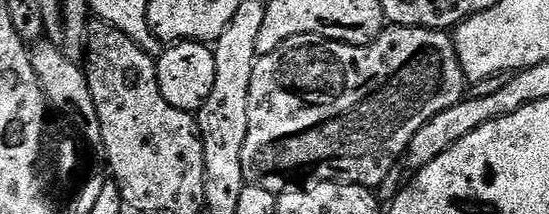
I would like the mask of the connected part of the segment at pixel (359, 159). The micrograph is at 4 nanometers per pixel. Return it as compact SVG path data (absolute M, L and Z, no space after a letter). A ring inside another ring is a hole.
M386 25L381 35L368 42L366 46L352 46L346 42L332 42L330 38L320 38L314 34L300 34L289 38L279 48L260 55L251 72L249 89L249 107L247 108L247 140L243 140L243 176L250 186L267 188L272 194L284 194L287 190L296 190L314 186L317 182L342 182L376 188L387 180L387 176L402 161L405 149L411 144L411 136L427 124L439 112L459 104L467 94L467 79L457 59L452 37L444 29L428 30L422 26Z

